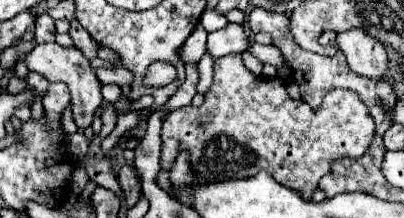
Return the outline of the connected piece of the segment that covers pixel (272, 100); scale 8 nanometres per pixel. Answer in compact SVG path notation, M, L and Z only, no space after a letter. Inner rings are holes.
M232 53L228 57L220 57L214 61L214 83L204 97L200 107L182 107L166 115L162 123L162 157L160 157L160 173L158 185L168 191L168 167L178 151L188 149L192 155L192 167L196 173L204 175L204 179L246 179L256 175L258 171L268 171L276 181L286 187L300 191L306 199L310 199L312 191L318 187L318 181L330 171L330 163L336 159L356 159L368 153L368 147L374 139L374 121L366 109L366 105L358 99L356 93L346 89L332 89L320 109L312 111L304 101L294 101L288 97L284 83L276 79L262 79L252 75L244 63L240 53Z

